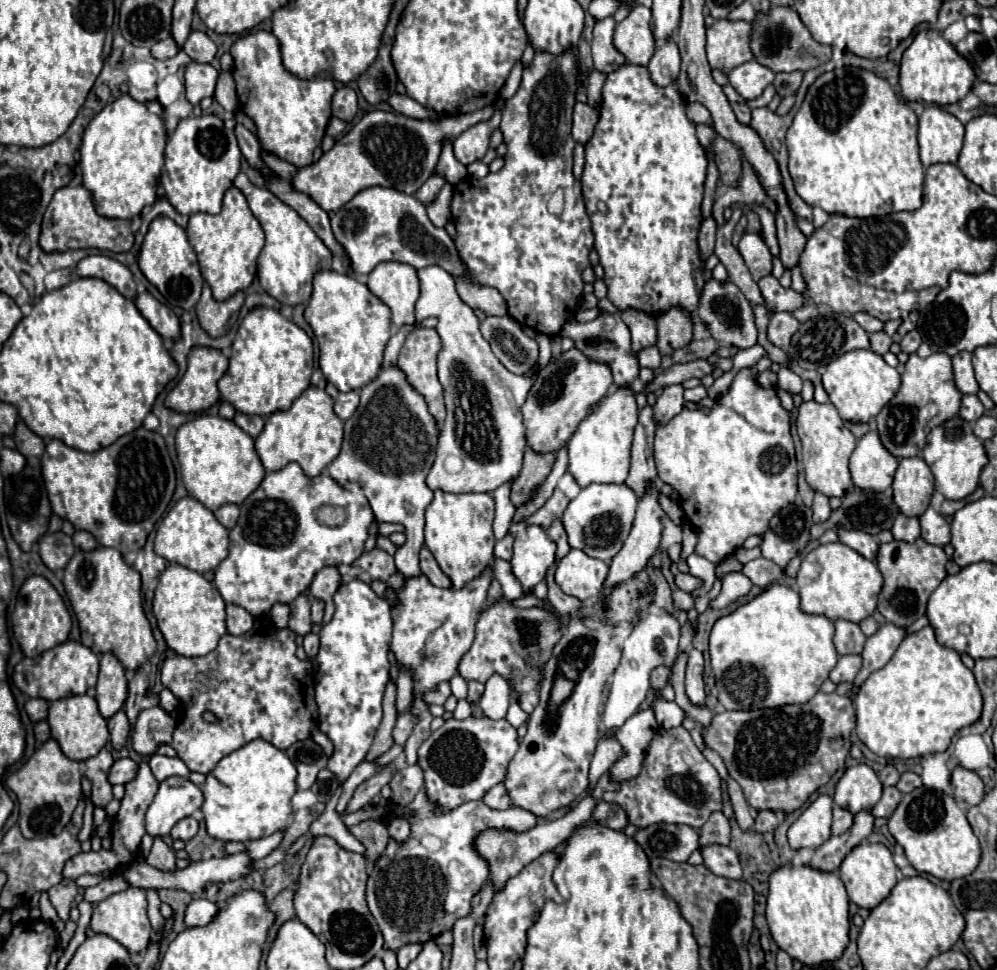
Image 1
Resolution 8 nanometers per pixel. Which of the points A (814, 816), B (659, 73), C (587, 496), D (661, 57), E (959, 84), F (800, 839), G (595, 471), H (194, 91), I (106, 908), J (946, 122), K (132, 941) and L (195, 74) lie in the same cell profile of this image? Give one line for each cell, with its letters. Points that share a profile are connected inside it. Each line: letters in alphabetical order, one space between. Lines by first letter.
A F
B D
C
E
G
H L
I K
J

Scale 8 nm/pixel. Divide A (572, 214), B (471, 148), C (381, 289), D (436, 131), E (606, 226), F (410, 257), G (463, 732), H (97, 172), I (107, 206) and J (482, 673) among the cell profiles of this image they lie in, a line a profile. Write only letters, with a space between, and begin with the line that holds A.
A
B
C
D
E
F
G
H I
J

